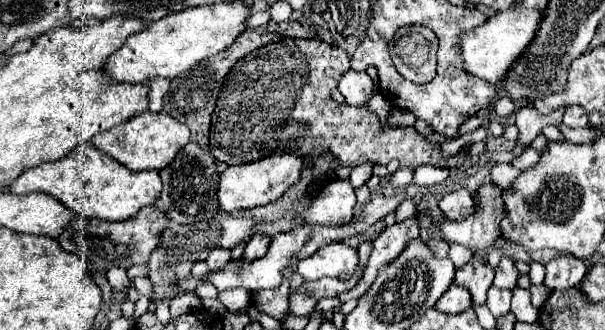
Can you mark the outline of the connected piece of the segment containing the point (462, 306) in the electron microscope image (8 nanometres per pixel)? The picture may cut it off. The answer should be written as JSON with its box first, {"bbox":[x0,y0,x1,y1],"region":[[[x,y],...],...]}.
{"bbox":[436,285,470,313],"region":[[[450,285],[444,293],[444,297],[440,297],[440,301],[436,301],[436,311],[440,313],[462,313],[470,307],[470,297],[466,289],[460,289],[458,285]]]}

